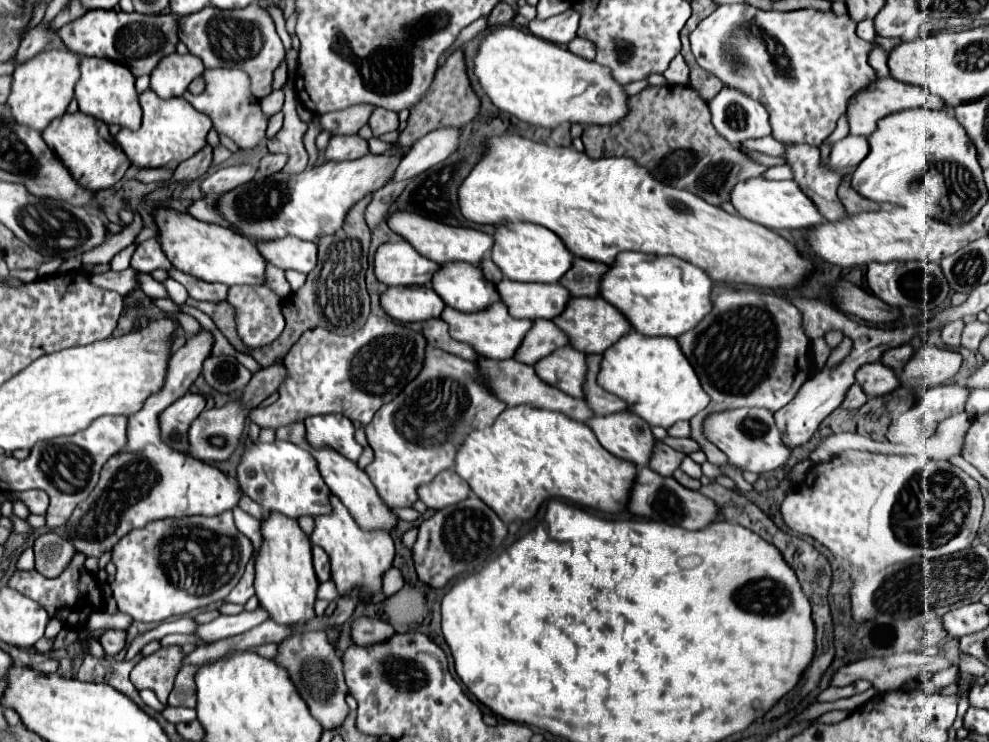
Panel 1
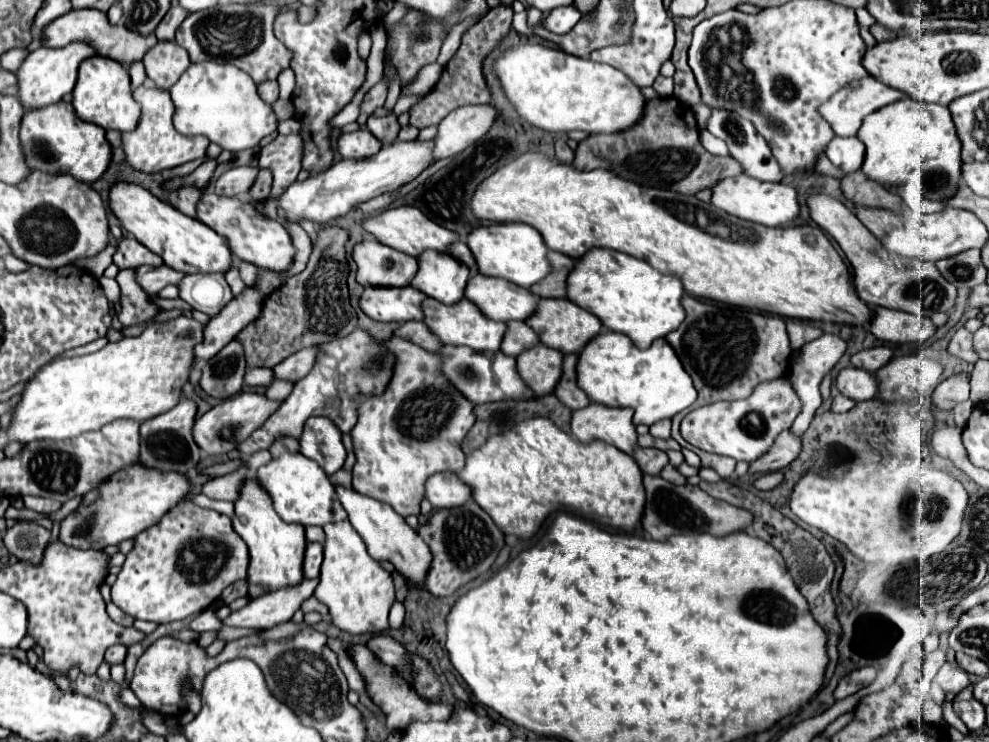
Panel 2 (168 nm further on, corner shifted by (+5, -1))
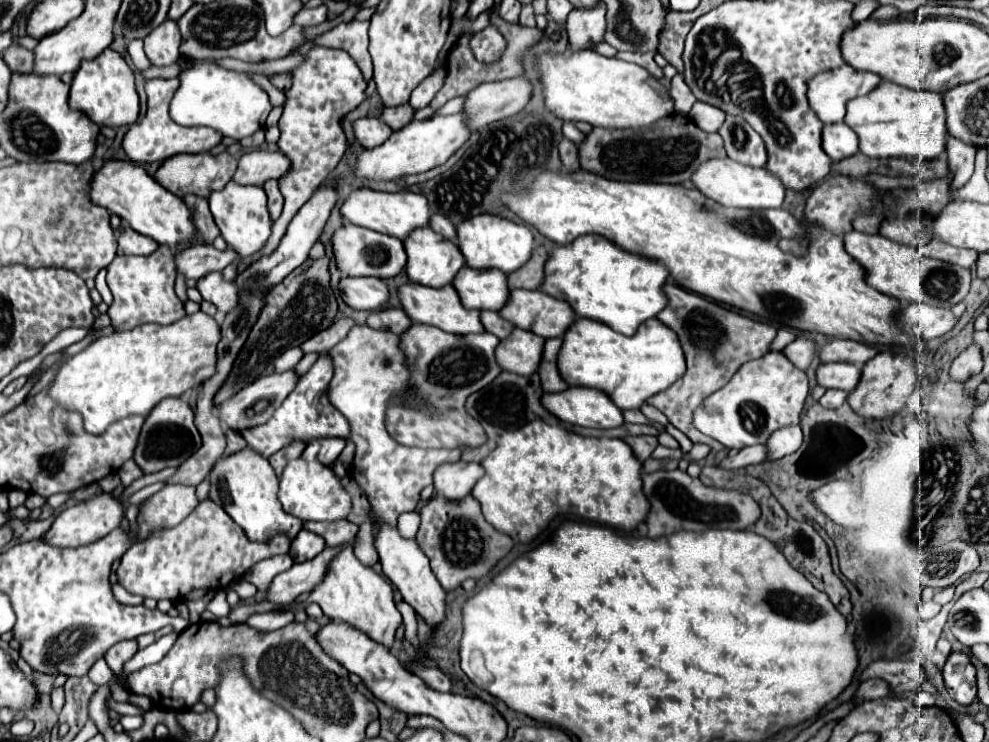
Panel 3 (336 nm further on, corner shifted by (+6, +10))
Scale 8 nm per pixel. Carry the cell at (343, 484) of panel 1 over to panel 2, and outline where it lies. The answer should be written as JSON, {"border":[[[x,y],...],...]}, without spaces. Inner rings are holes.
{"border":[[[334,485],[334,487],[336,487],[336,493],[338,493],[338,499],[340,499],[342,507],[348,513],[348,519],[350,519],[352,527],[358,531],[358,535],[366,543],[366,549],[370,551],[370,555],[374,559],[380,559],[380,561],[392,561],[400,575],[404,575],[406,579],[422,585],[424,577],[428,573],[430,561],[432,561],[430,549],[418,537],[418,533],[412,531],[406,525],[404,517],[398,515],[390,505],[386,505],[382,501],[374,501],[372,497],[360,495],[358,491],[354,491],[354,487],[344,487],[344,485]]]}

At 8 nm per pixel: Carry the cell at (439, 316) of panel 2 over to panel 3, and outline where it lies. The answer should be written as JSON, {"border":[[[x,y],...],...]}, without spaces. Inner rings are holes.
{"border":[[[409,282],[409,284],[399,286],[397,294],[399,294],[401,308],[405,308],[405,314],[413,322],[437,326],[437,328],[441,328],[445,332],[451,332],[451,334],[475,334],[475,332],[483,332],[483,326],[479,322],[479,312],[463,308],[455,288],[449,286],[449,284],[445,288],[429,288],[429,286],[423,286],[423,284]]]}

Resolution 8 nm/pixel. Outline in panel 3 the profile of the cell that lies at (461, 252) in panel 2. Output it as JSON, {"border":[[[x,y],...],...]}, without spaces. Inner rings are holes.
{"border":[[[431,214],[431,220],[429,220],[429,226],[435,230],[435,232],[439,232],[439,234],[443,234],[445,238],[449,238],[449,240],[455,240],[455,226],[445,218],[445,216],[441,216],[441,214]]]}

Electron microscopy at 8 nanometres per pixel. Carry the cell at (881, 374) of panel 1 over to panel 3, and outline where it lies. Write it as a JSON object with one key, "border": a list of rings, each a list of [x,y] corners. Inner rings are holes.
{"border":[[[829,362],[829,364],[819,364],[815,376],[817,384],[823,388],[839,388],[851,392],[861,378],[861,368],[849,362]]]}

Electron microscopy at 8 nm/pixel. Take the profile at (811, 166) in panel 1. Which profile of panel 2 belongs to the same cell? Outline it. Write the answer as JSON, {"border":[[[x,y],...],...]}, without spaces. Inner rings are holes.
{"border":[[[814,193],[806,199],[810,217],[830,233],[848,261],[854,267],[854,285],[858,297],[868,305],[890,307],[898,311],[910,311],[914,315],[928,317],[932,311],[950,311],[956,299],[956,287],[948,283],[936,269],[934,263],[898,257],[897,254],[886,251],[879,240],[868,231],[858,217],[838,199],[826,193]]]}

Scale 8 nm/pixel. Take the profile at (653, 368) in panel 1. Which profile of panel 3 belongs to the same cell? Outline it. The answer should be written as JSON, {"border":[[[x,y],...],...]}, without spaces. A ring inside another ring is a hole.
{"border":[[[577,318],[565,330],[561,356],[557,356],[561,376],[569,386],[589,386],[605,392],[621,410],[641,408],[645,400],[673,384],[685,374],[685,356],[677,334],[657,318],[645,320],[633,336],[623,336],[609,326]]]}

